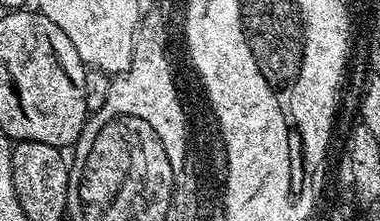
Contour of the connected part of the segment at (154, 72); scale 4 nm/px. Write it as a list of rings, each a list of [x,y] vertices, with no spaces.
[[[152,23],[141,27],[135,41],[131,65],[127,65],[127,69],[121,74],[112,76],[111,93],[107,93],[107,101],[103,101],[103,109],[92,112],[86,118],[81,136],[75,140],[75,146],[72,148],[74,159],[71,159],[69,168],[69,191],[87,191],[87,165],[95,149],[95,143],[107,125],[123,119],[137,119],[153,131],[153,135],[133,135],[133,139],[135,137],[157,139],[157,143],[163,149],[165,161],[169,165],[169,183],[175,183],[171,181],[171,175],[175,177],[177,173],[175,171],[179,166],[177,159],[181,157],[181,148],[187,142],[187,138],[181,133],[181,111],[178,111],[176,100],[173,98],[172,83],[169,79],[170,70],[161,53],[155,25]]]

